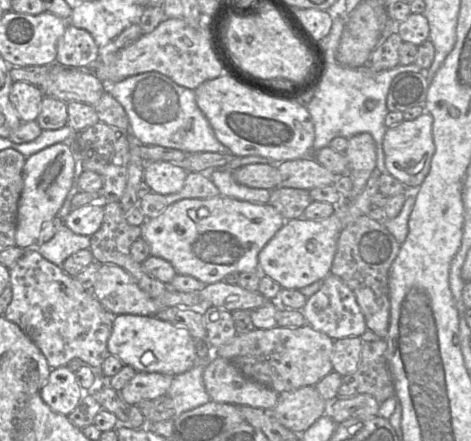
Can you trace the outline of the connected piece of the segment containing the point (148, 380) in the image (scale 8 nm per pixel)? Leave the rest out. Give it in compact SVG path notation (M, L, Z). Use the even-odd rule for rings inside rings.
M137 372L120 391L128 405L136 405L141 400L154 400L167 394L176 375L158 372Z

